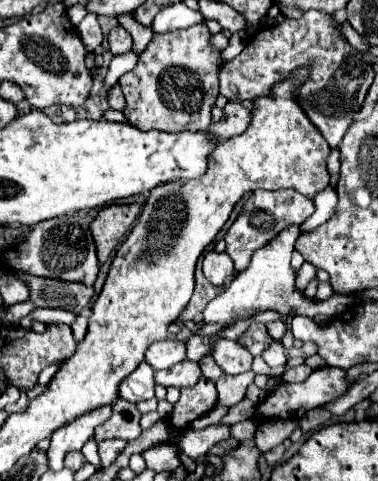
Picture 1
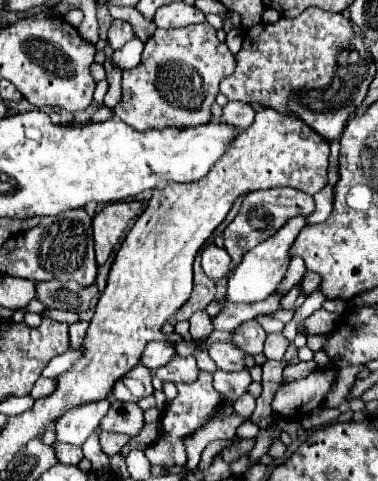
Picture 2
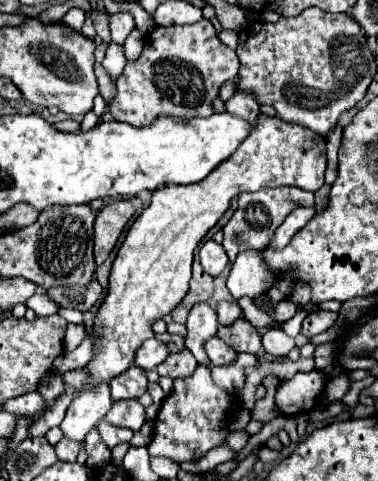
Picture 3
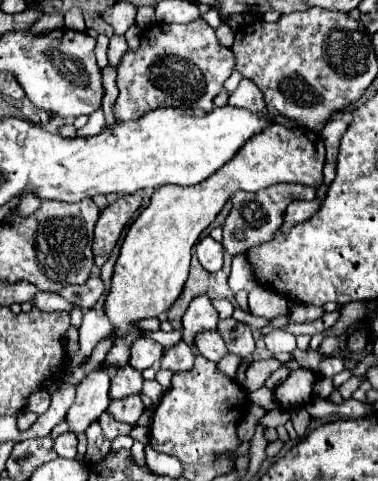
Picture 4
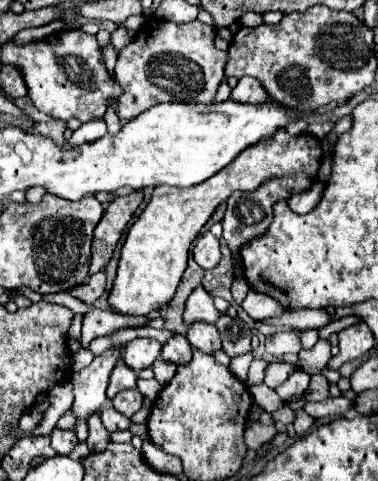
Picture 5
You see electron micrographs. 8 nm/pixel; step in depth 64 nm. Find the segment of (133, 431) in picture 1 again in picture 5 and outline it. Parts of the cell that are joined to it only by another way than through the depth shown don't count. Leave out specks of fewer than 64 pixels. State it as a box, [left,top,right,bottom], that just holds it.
[112,388,144,418]

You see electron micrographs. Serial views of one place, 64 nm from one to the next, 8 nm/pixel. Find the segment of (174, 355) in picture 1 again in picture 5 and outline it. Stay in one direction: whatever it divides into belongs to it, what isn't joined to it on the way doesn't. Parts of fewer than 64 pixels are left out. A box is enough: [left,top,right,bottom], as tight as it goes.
[122,338,162,372]

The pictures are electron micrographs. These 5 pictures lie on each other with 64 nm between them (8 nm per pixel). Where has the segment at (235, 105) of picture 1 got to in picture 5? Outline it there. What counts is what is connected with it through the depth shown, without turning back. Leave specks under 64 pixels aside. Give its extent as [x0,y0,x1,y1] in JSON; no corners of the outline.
[230,76,268,104]

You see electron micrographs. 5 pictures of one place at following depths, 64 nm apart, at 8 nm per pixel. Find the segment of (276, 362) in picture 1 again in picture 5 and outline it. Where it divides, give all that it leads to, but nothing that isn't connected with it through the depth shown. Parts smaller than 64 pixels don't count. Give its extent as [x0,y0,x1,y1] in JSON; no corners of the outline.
[266,332,302,358]

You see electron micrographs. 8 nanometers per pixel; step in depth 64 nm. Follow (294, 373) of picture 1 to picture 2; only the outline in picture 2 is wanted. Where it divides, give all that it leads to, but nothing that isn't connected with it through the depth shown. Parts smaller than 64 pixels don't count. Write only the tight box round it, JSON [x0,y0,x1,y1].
[284,360,318,382]

